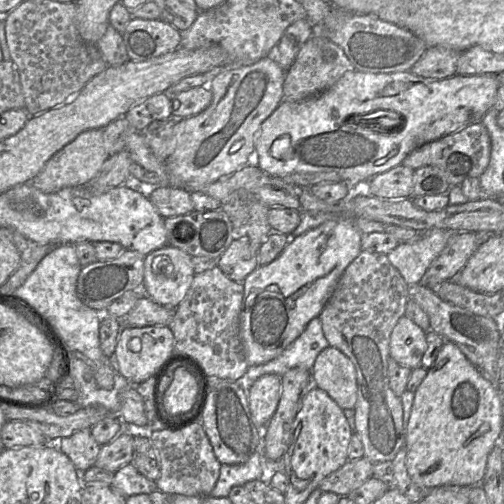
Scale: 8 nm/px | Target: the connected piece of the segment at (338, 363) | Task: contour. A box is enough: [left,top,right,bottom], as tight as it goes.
[311,346,357,409]

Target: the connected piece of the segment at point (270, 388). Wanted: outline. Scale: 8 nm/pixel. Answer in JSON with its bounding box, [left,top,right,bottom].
[246,374,282,429]

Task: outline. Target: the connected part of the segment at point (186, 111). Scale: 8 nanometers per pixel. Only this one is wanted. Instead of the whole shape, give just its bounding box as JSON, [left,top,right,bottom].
[172,85,212,119]

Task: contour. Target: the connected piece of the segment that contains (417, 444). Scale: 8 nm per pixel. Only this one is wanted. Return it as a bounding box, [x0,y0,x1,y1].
[404,341,502,490]

